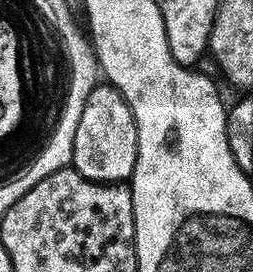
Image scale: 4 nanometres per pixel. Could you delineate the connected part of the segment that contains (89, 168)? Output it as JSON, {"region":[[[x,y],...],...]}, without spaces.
{"region":[[[98,85],[90,93],[75,138],[72,167],[95,183],[127,184],[138,165],[138,125],[117,87]]]}

